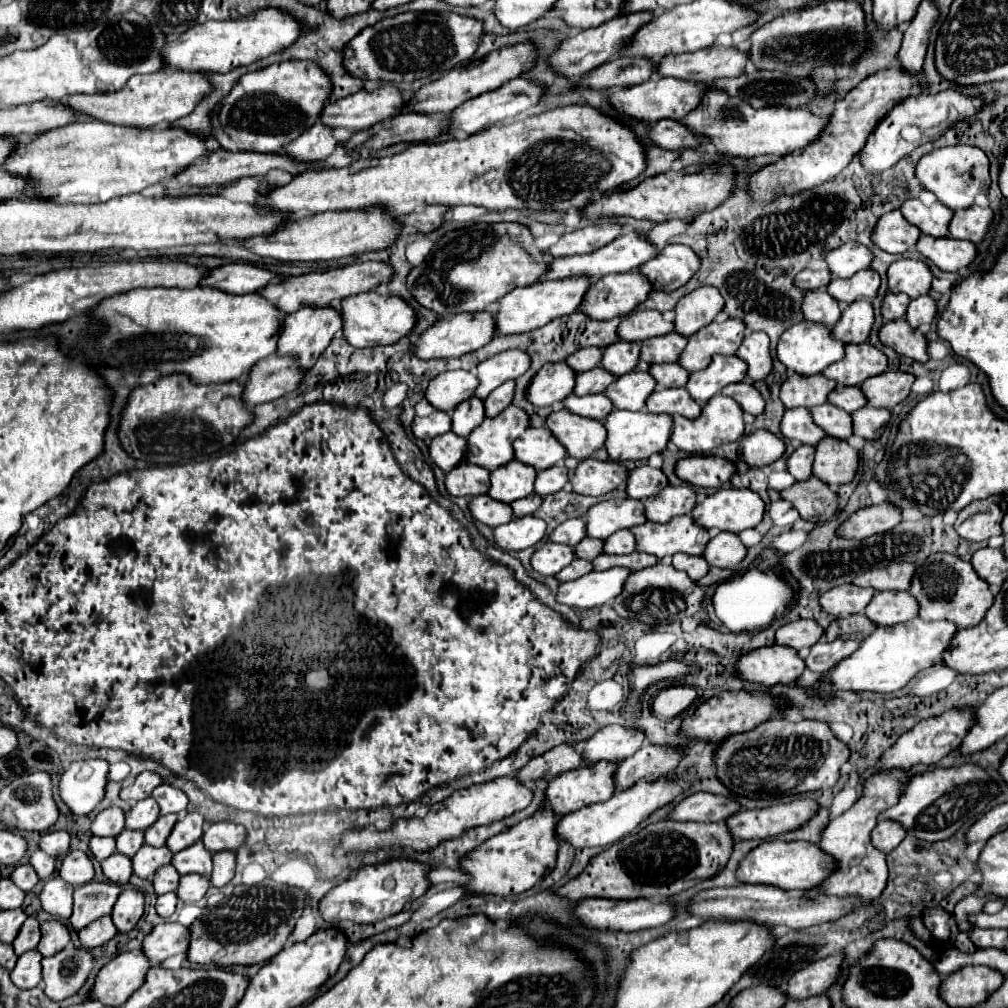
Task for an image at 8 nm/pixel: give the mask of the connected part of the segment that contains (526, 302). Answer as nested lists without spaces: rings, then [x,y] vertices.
[[[570,277],[570,281],[540,281],[532,283],[528,287],[518,287],[510,293],[506,293],[498,301],[496,311],[496,333],[498,335],[514,335],[514,333],[526,333],[544,327],[552,319],[558,319],[566,313],[574,313],[578,305],[582,303],[582,297],[588,289],[586,277]]]

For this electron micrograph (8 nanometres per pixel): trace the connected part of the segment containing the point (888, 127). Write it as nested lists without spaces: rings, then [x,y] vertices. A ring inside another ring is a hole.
[[[942,91],[936,95],[920,93],[916,97],[906,97],[882,117],[882,121],[872,131],[872,137],[868,137],[868,143],[858,153],[858,159],[868,173],[886,171],[888,167],[896,165],[902,157],[910,155],[916,147],[938,139],[946,129],[950,129],[962,117],[970,117],[970,113],[978,109],[978,105],[982,105],[978,97],[964,97],[956,91]]]

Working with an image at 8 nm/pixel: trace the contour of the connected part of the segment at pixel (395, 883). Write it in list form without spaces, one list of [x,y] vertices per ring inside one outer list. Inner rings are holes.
[[[392,859],[382,865],[368,865],[358,869],[354,877],[348,881],[336,885],[320,899],[320,917],[328,923],[340,923],[340,921],[352,921],[352,923],[376,923],[384,917],[390,917],[404,909],[406,903],[410,903],[416,897],[422,897],[426,889],[430,887],[426,875],[428,867],[406,861],[406,859]]]

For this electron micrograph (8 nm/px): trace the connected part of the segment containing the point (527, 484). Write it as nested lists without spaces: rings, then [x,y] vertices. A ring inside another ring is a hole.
[[[510,461],[490,473],[488,495],[502,503],[528,497],[534,491],[534,477],[536,469],[530,469],[530,465],[518,465],[518,461]]]

